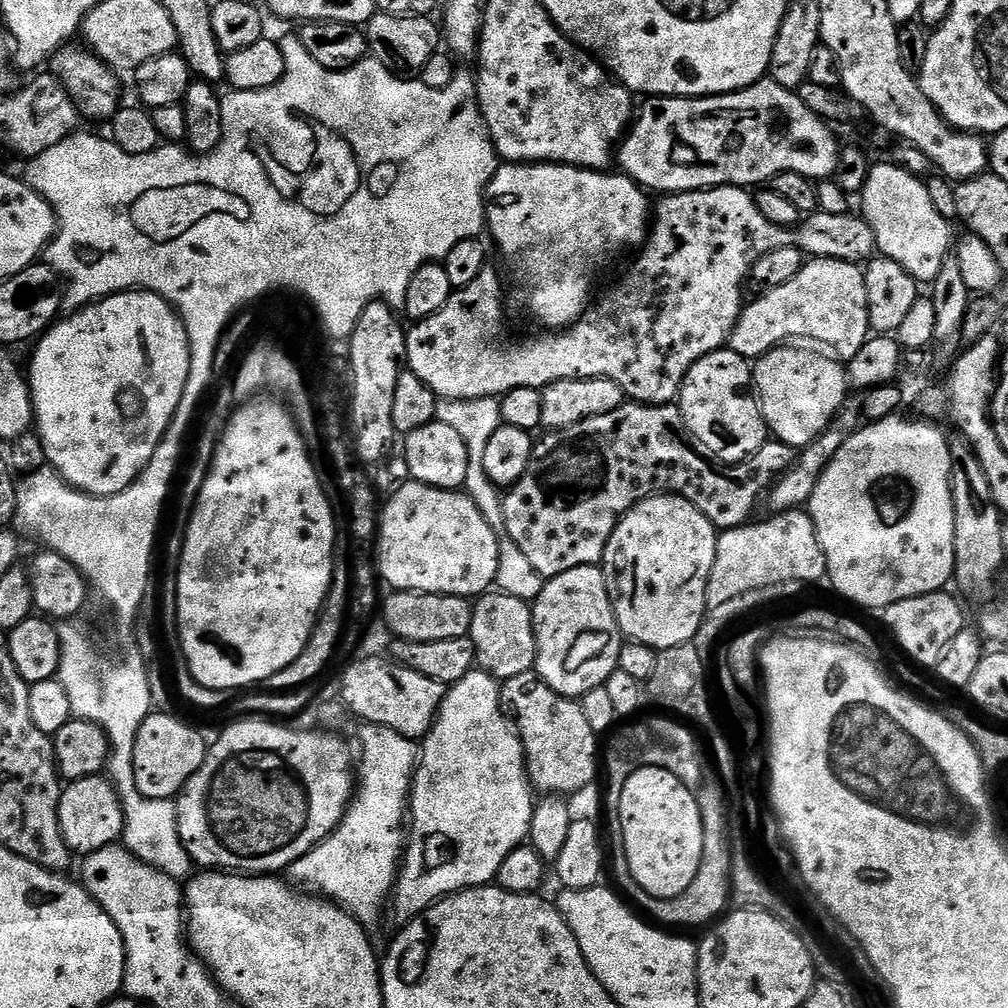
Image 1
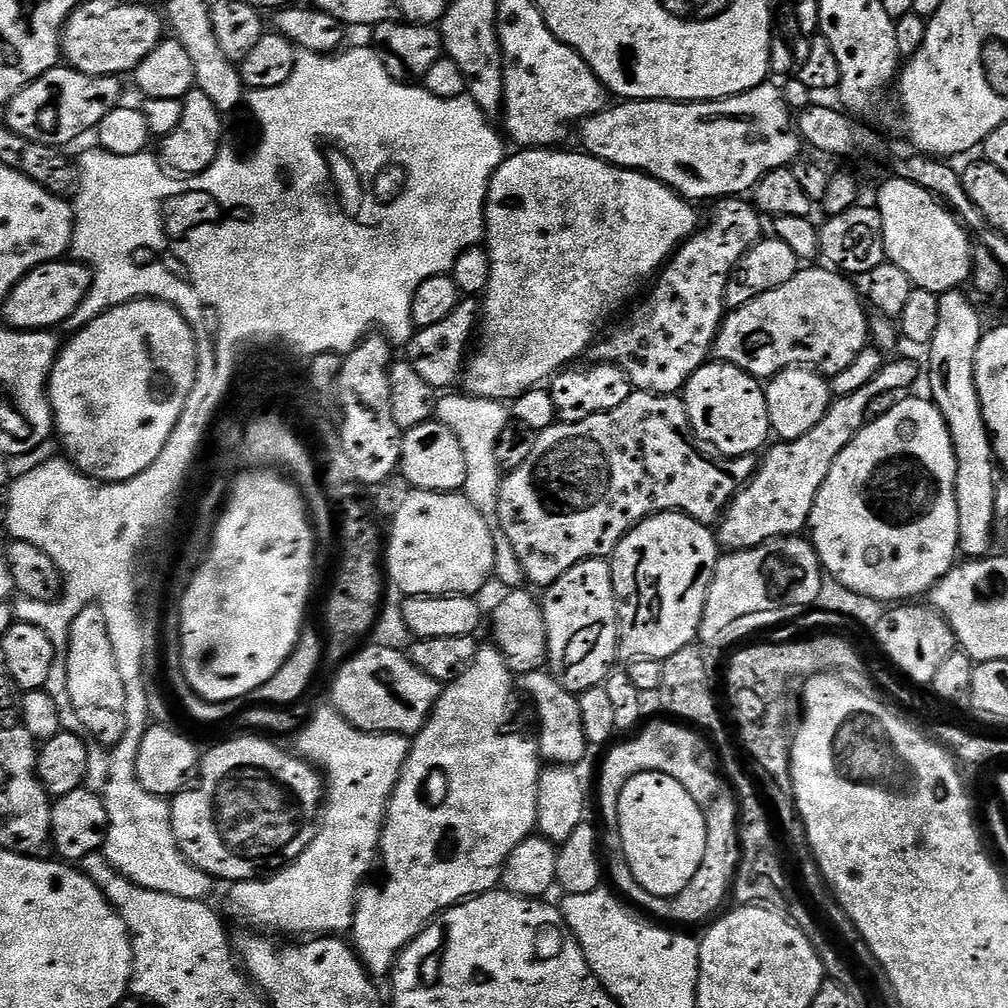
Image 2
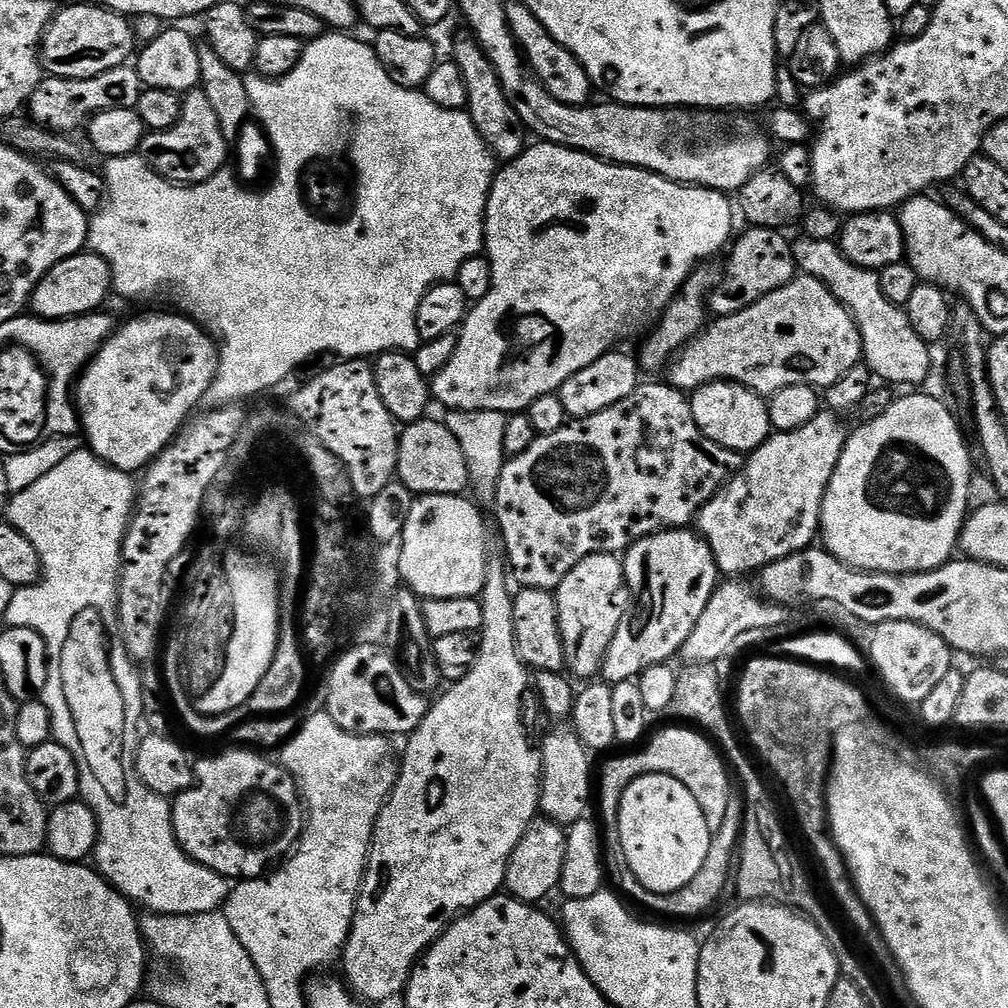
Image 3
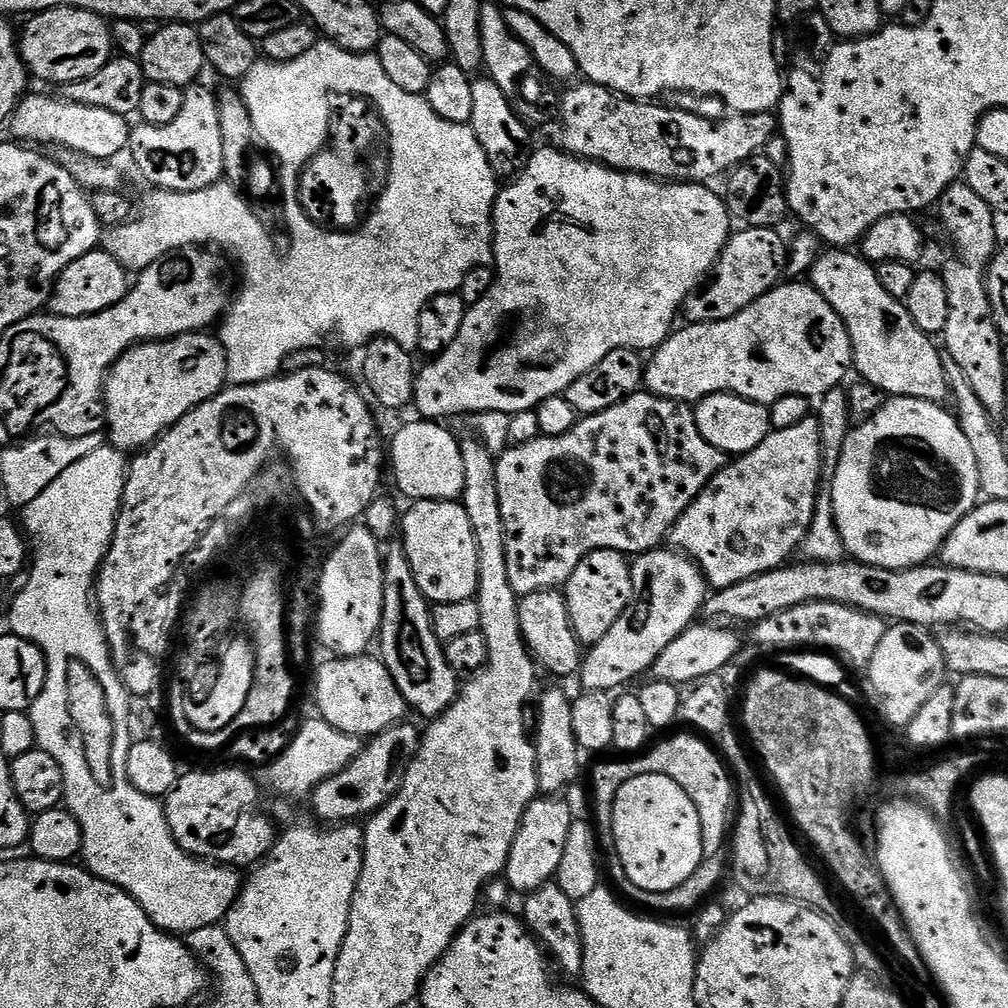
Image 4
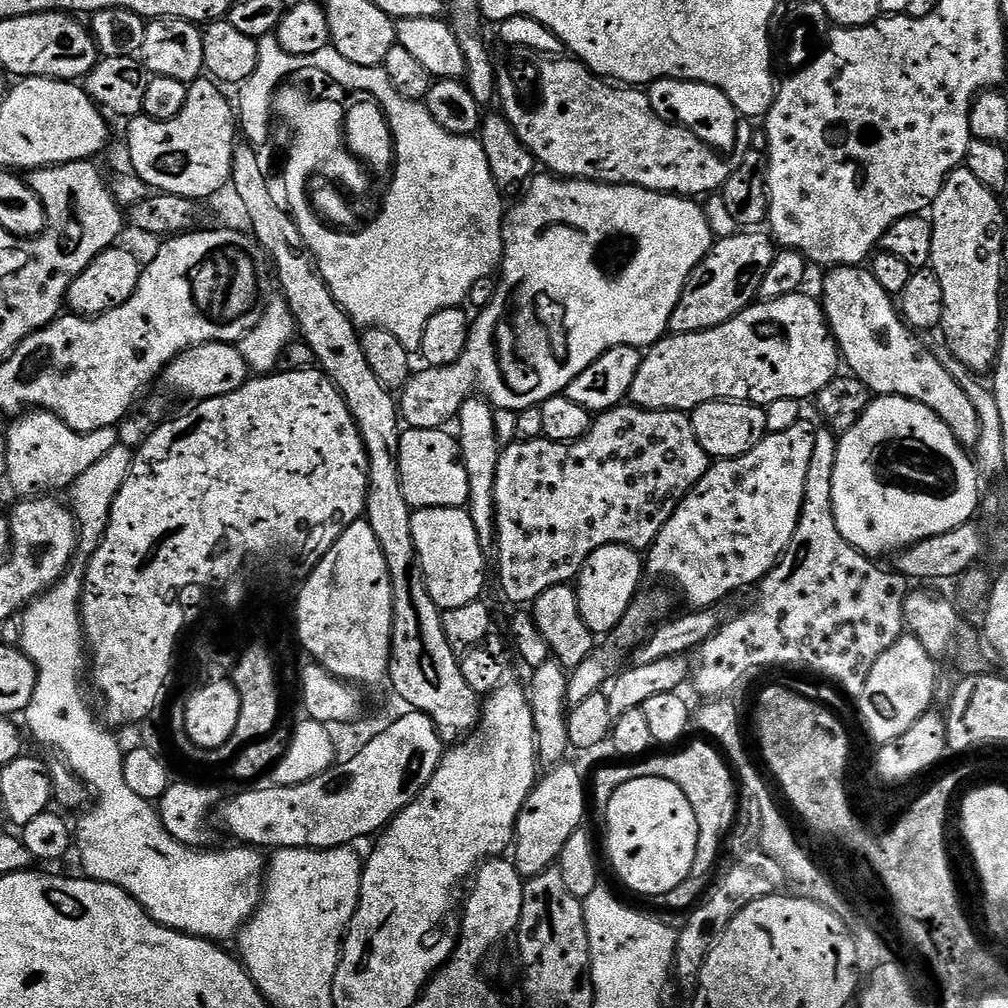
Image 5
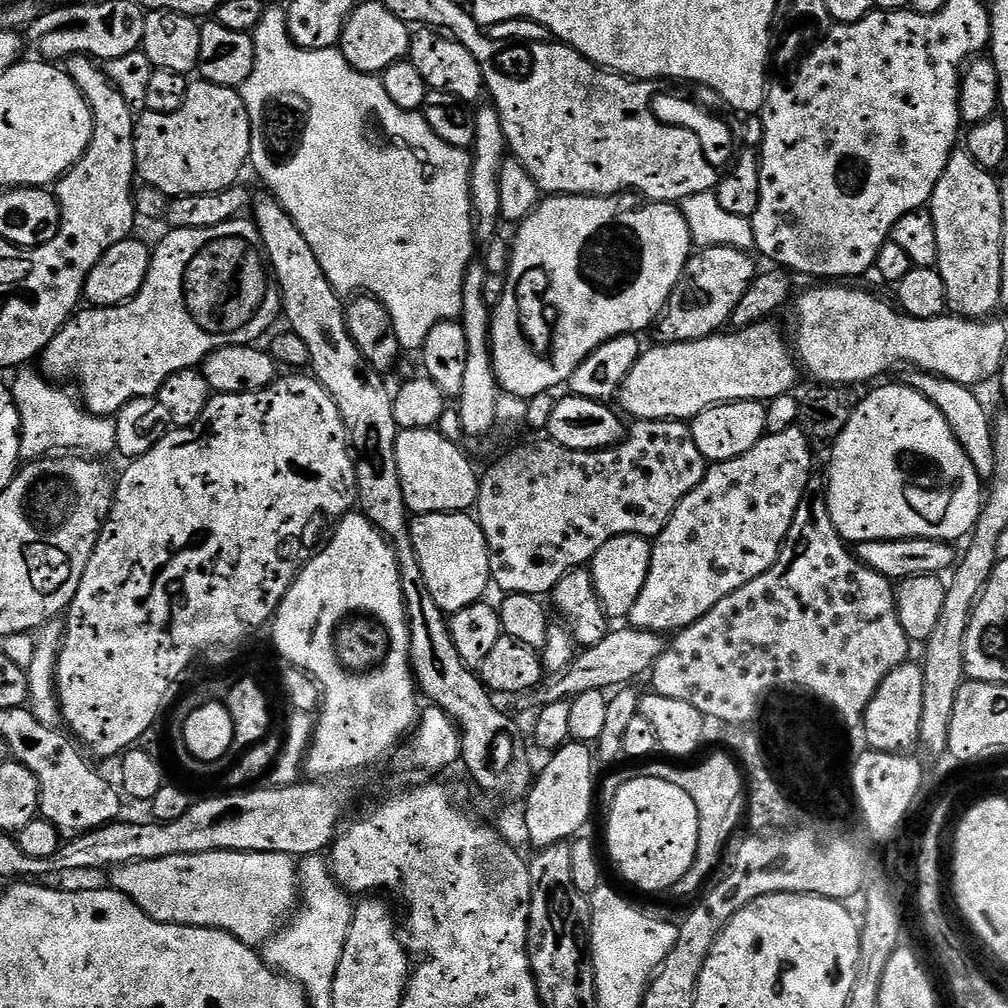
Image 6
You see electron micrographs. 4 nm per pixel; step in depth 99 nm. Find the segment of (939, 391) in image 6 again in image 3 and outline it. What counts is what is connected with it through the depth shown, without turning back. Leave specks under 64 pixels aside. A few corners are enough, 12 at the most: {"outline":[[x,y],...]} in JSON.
{"outline":[[831,240],[792,245],[797,269],[852,313],[863,363],[885,385],[923,385],[929,344],[871,268]]}

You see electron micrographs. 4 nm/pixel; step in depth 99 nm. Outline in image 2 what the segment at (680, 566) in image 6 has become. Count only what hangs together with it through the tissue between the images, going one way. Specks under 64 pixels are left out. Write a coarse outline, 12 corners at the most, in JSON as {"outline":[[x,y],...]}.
{"outline":[[889,359],[802,438],[773,443],[718,521],[740,552],[808,528],[834,458],[878,394],[922,369]]}

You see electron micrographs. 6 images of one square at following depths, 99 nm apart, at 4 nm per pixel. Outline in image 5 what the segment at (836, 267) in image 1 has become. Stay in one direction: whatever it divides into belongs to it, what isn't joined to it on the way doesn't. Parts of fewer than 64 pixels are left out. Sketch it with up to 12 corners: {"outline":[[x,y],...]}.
{"outline":[[819,299],[760,300],[643,353],[628,400],[811,401],[842,357]]}

